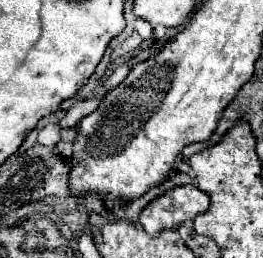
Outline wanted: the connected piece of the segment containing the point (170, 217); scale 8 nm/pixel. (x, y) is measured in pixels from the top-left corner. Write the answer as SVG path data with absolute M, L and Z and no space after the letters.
M178 185L158 199L150 201L142 213L140 223L146 233L158 235L162 229L178 227L180 223L194 219L210 207L210 197L196 185Z

